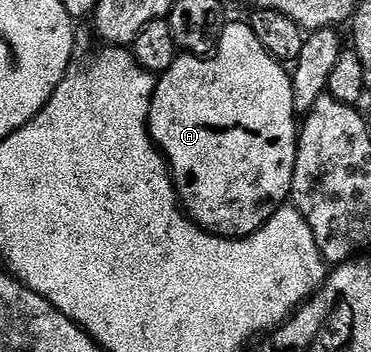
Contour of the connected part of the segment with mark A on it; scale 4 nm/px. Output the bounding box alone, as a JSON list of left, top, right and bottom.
[148,20,298,237]

